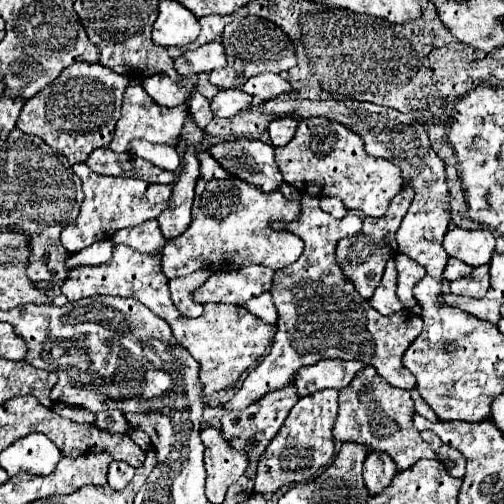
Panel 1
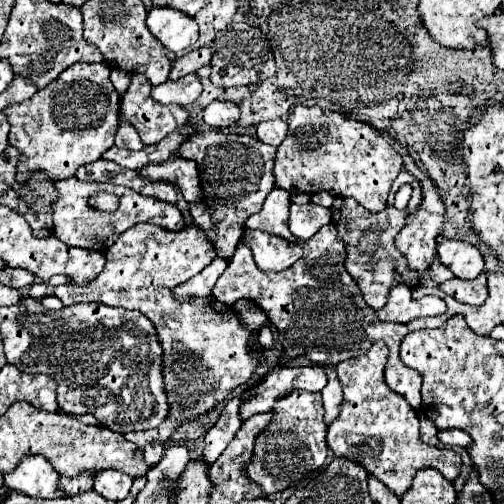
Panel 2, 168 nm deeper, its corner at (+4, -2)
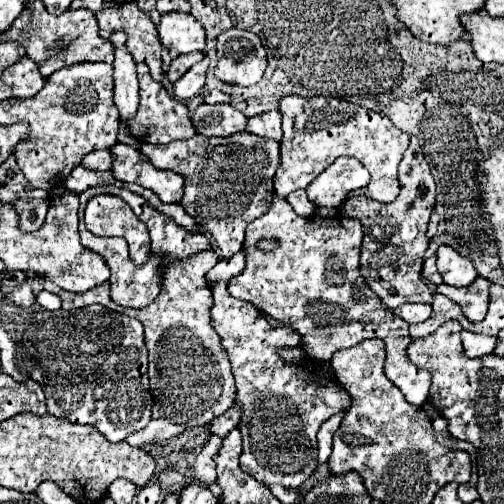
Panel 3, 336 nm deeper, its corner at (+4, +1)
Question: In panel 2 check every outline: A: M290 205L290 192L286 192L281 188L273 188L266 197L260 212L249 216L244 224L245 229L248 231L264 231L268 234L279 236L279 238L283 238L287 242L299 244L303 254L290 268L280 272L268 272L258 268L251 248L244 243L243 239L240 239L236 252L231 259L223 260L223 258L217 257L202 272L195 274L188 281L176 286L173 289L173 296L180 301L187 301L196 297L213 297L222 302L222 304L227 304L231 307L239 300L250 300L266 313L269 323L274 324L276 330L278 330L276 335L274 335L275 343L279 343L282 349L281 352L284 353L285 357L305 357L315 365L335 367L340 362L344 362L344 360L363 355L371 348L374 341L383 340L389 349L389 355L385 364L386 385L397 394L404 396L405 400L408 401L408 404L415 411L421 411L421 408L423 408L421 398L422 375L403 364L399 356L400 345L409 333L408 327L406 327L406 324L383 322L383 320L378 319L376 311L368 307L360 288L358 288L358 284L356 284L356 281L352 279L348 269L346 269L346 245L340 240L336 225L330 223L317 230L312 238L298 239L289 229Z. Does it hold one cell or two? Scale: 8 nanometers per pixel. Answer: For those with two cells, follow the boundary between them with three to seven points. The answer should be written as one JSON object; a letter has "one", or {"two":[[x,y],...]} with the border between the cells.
{"A":{"two":[[229,260],[227,266],[213,285],[211,296]]}}

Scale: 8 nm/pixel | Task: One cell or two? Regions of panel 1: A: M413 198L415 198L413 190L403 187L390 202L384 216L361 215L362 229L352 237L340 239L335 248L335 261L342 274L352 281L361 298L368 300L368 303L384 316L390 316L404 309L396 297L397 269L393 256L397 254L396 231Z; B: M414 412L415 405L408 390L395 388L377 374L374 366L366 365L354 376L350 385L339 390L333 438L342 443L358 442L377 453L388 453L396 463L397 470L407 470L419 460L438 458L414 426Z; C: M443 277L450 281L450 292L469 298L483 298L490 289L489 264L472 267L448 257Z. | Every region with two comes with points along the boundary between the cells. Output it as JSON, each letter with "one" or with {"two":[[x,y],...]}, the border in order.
{"A":{"two":[[392,258],[390,257],[385,262],[380,281],[367,299]]},"B":"one","C":{"two":[[474,267],[467,275],[453,279],[450,282]]}}

